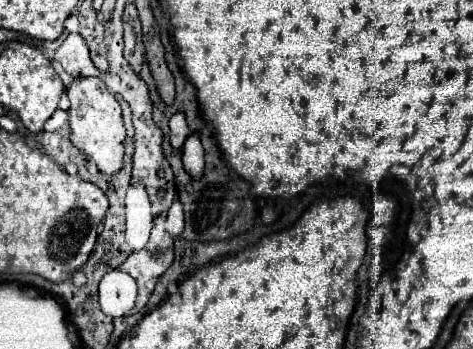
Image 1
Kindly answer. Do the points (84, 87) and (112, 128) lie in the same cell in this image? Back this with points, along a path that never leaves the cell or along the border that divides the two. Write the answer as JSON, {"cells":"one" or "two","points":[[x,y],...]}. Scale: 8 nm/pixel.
{"cells":"one","points":[[109,112]]}

